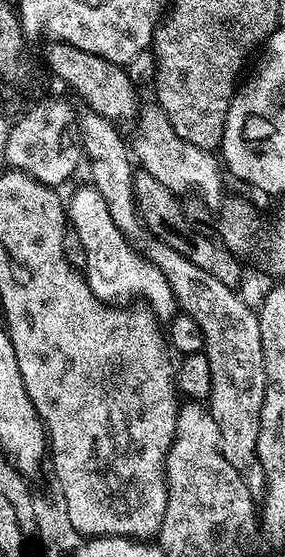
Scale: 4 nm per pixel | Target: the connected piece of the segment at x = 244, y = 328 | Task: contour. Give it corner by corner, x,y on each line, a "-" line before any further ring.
84,111
79,114
78,128
82,138
82,153
86,158
86,169
92,176
90,181
91,188
106,199
106,208
110,211
110,219
123,231
125,237
133,243
138,243
138,248
162,275
166,275
166,283
170,283
170,291
174,295
177,306
198,327
202,327
204,332
204,354
208,357
210,363
210,383
212,384
212,393
206,400
207,408
212,414
214,423
218,423
218,435
220,436
220,454
238,471
242,483
246,485
253,498
260,499
264,496
264,476
262,475
262,463
256,457
256,448
258,447
258,423
262,415
262,395
264,394
264,384
266,383
266,371
264,370
264,356
262,355
262,335
260,334
260,319
255,308
252,309
236,294
237,290
226,283
218,283
214,275
210,275
202,267
194,267
190,259
184,255
178,255
174,247
162,243
157,237
149,234
144,228
136,211
136,200
132,195
132,174
134,172
134,161
130,156
130,149
124,146
116,131
117,126
108,121
102,115
91,111

